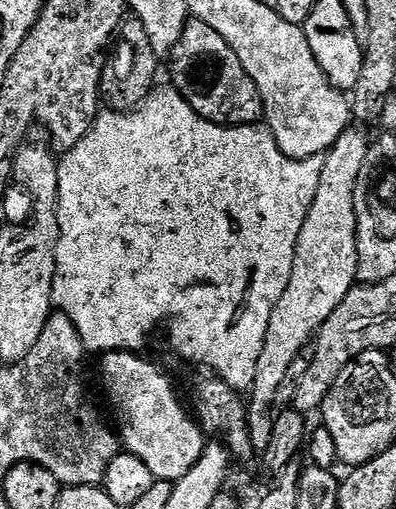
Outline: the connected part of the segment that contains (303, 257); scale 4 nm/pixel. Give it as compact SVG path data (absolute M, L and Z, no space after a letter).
M351 125L339 137L339 141L335 141L335 145L325 152L325 164L323 165L323 173L319 173L319 189L315 189L315 201L311 205L311 209L307 213L307 221L303 221L303 230L299 233L299 241L295 249L295 265L291 269L291 281L287 285L287 289L283 293L283 297L279 297L279 305L275 305L275 313L271 313L271 325L267 325L267 337L263 341L263 353L259 353L259 365L255 365L255 381L251 388L251 394L247 399L247 414L249 417L249 432L251 433L251 443L254 452L263 455L268 448L268 442L271 441L272 427L274 423L275 404L277 402L277 394L279 393L279 384L283 381L283 377L287 377L287 369L291 369L291 361L295 361L295 357L299 357L299 353L306 350L314 342L315 336L321 330L321 326L327 321L327 317L331 317L331 313L335 313L335 309L339 305L339 301L343 301L343 297L347 297L347 293L358 282L357 277L357 218L355 217L355 185L359 185L359 169L363 169L363 165L367 161L367 153L371 142L370 136L365 136L361 131L362 128L357 125Z

